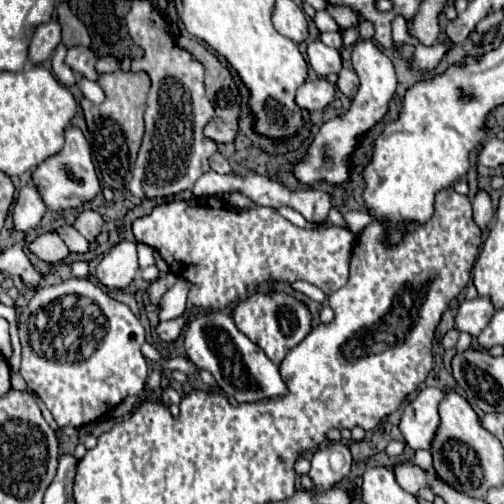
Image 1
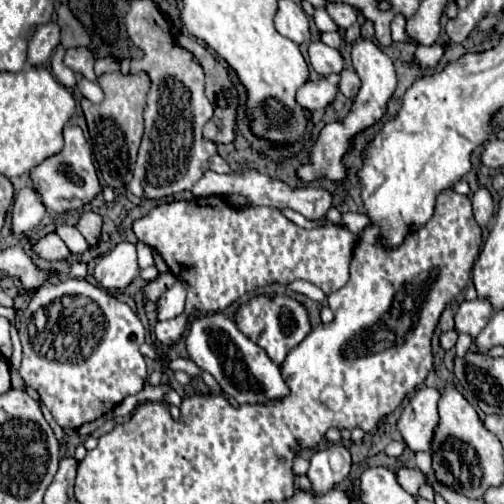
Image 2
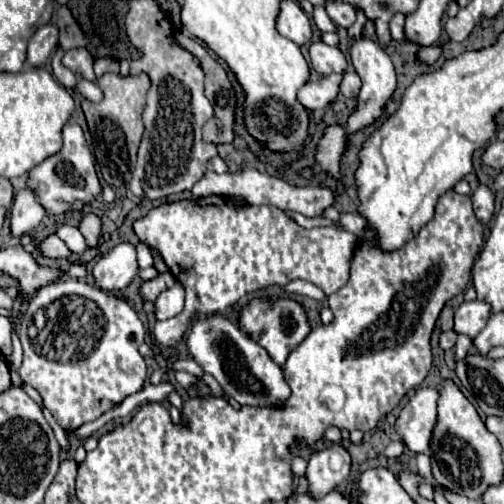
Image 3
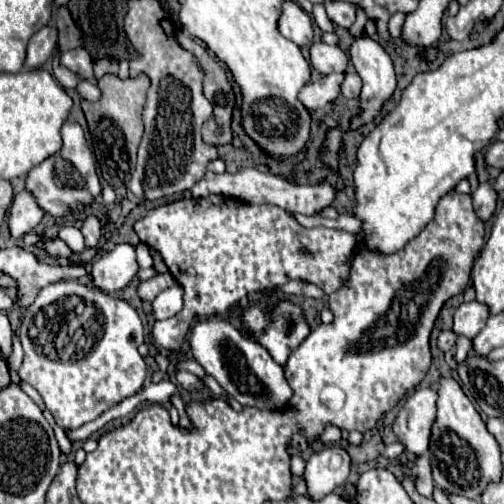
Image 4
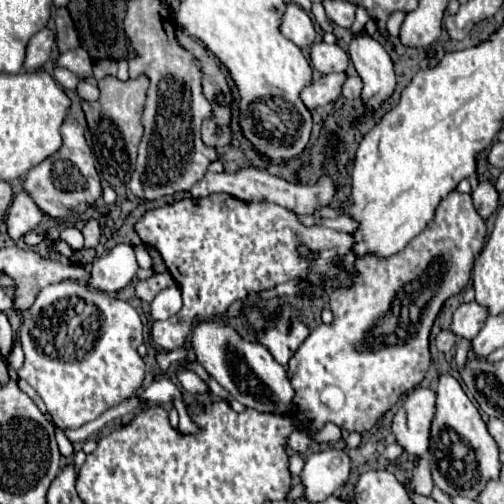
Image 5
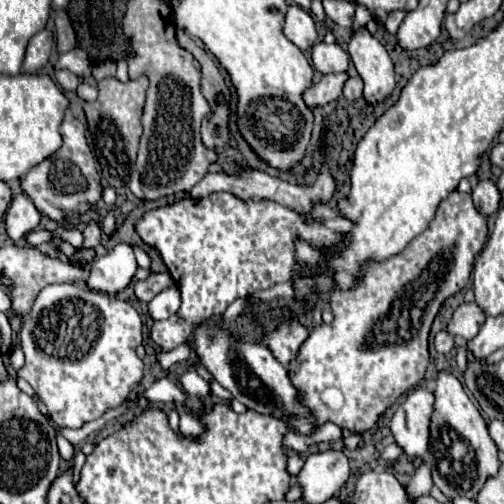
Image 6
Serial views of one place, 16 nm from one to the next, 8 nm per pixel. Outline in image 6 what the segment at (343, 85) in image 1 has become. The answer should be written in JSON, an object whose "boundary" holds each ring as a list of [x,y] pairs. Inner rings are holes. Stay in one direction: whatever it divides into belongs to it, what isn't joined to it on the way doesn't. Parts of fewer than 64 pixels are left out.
{"boundary":[[[356,74],[350,76],[350,80],[344,86],[344,98],[346,100],[362,98],[362,80],[360,80],[360,76],[356,76]]]}

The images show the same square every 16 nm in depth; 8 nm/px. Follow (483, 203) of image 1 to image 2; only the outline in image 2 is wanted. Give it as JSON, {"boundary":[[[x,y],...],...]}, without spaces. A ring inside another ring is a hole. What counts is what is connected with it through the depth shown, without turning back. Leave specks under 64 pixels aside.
{"boundary":[[[480,186],[474,196],[472,196],[472,204],[474,204],[474,216],[478,220],[478,224],[482,228],[486,228],[494,216],[494,200],[492,200],[492,192],[484,186]]]}

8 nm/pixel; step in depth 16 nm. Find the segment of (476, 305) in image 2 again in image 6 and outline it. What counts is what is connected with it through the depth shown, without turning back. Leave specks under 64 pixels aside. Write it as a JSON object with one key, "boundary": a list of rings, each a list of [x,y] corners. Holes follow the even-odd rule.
{"boundary":[[[460,304],[448,326],[446,326],[446,332],[452,334],[454,338],[464,338],[464,340],[470,340],[472,336],[476,336],[476,332],[480,330],[480,326],[484,324],[486,320],[486,314],[482,312],[482,308],[478,304]]]}

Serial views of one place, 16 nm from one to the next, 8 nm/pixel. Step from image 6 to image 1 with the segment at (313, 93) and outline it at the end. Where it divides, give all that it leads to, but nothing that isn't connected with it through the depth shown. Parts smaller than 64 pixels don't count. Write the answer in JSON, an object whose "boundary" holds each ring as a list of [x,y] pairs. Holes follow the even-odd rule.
{"boundary":[[[328,76],[328,78],[320,78],[316,82],[312,82],[312,80],[304,82],[298,88],[296,102],[300,104],[300,108],[304,108],[308,112],[326,108],[334,100],[336,80],[338,80],[338,76]]]}

